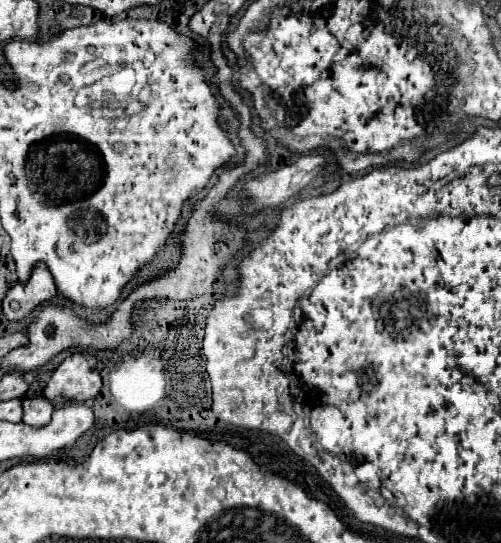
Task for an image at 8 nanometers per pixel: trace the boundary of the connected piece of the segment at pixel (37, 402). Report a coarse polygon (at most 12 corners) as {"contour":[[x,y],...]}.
{"contour":[[23,397],[23,421],[49,423],[55,405],[45,397]]}

